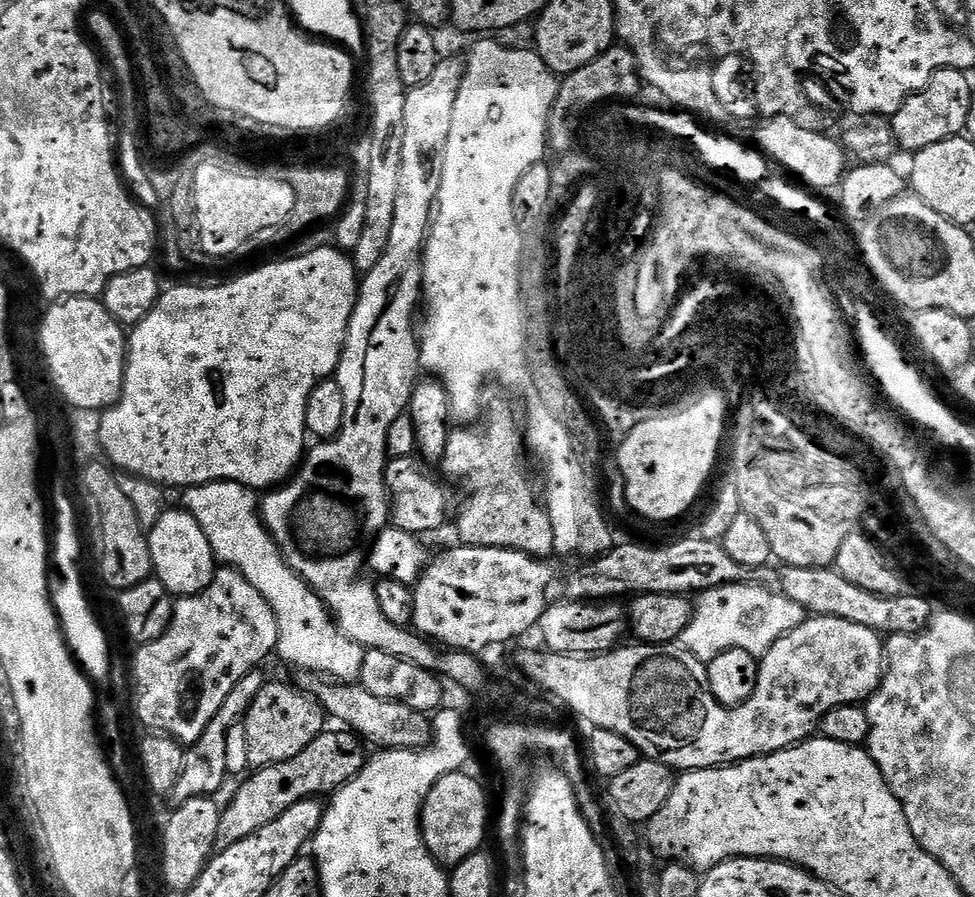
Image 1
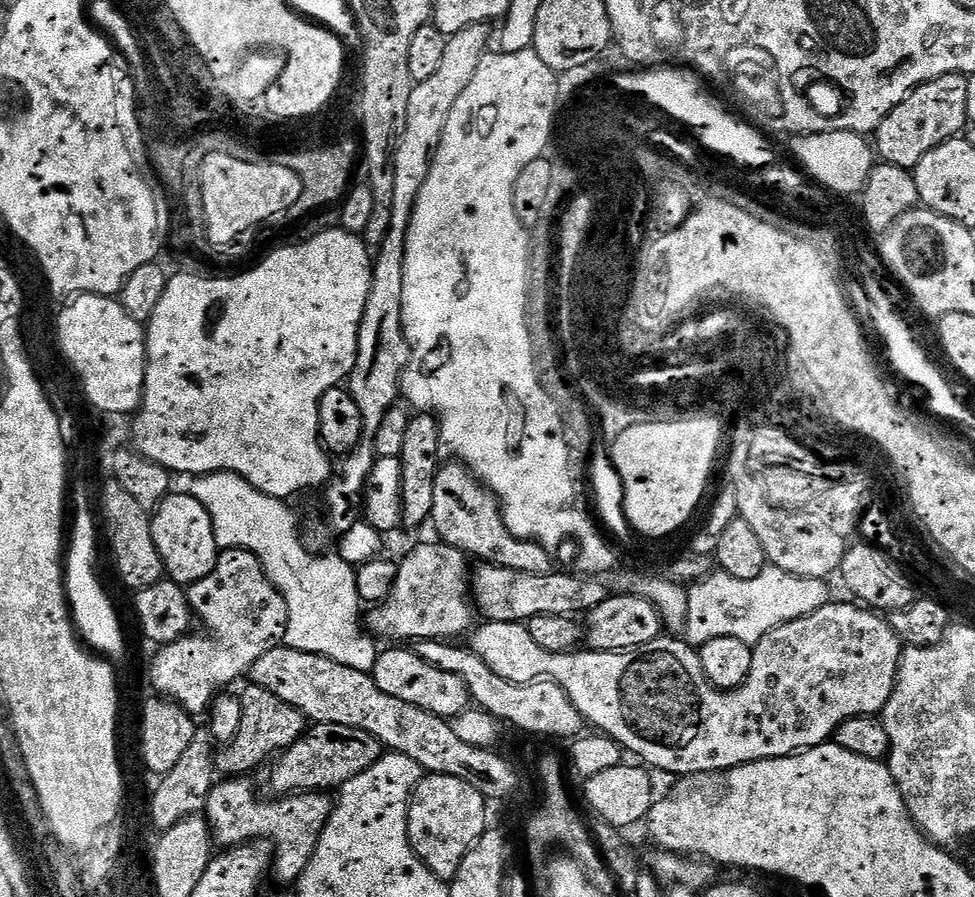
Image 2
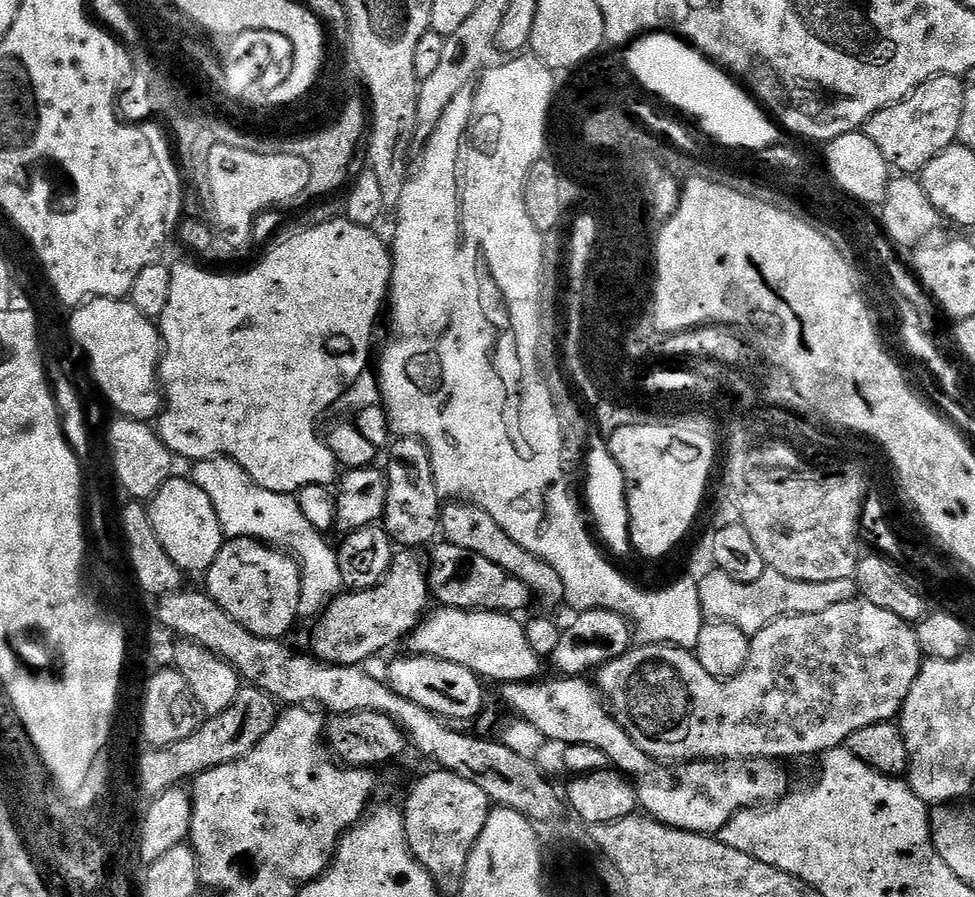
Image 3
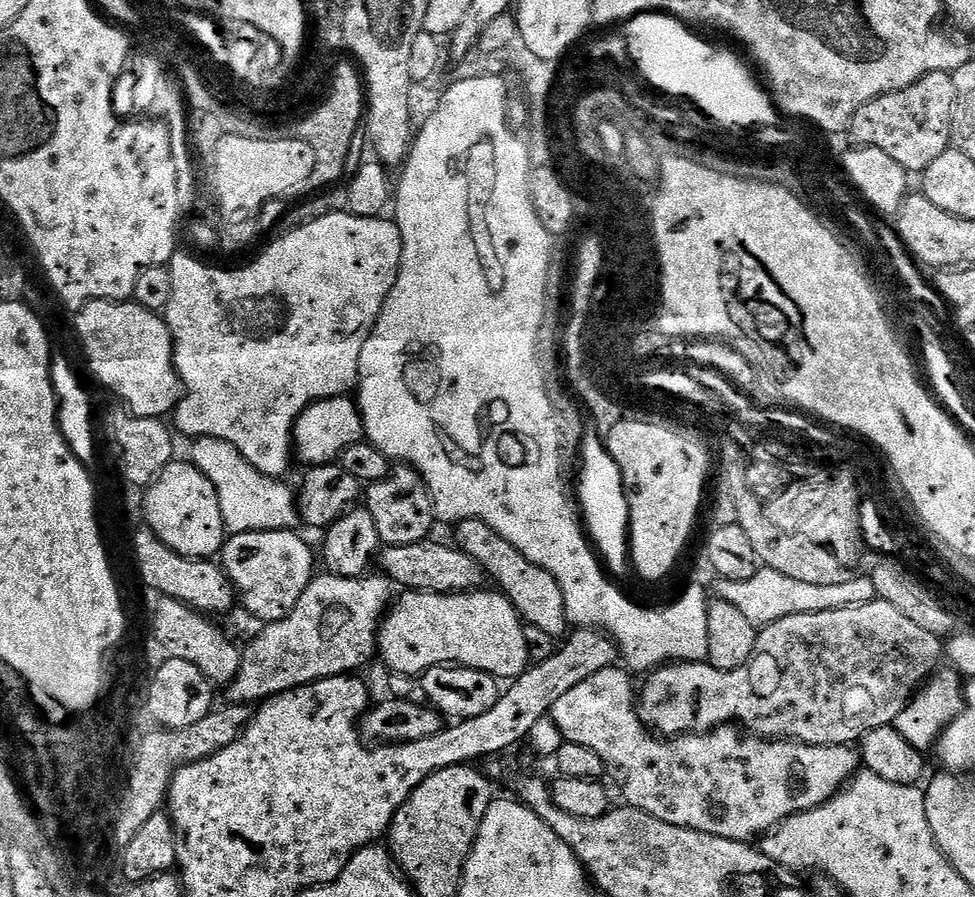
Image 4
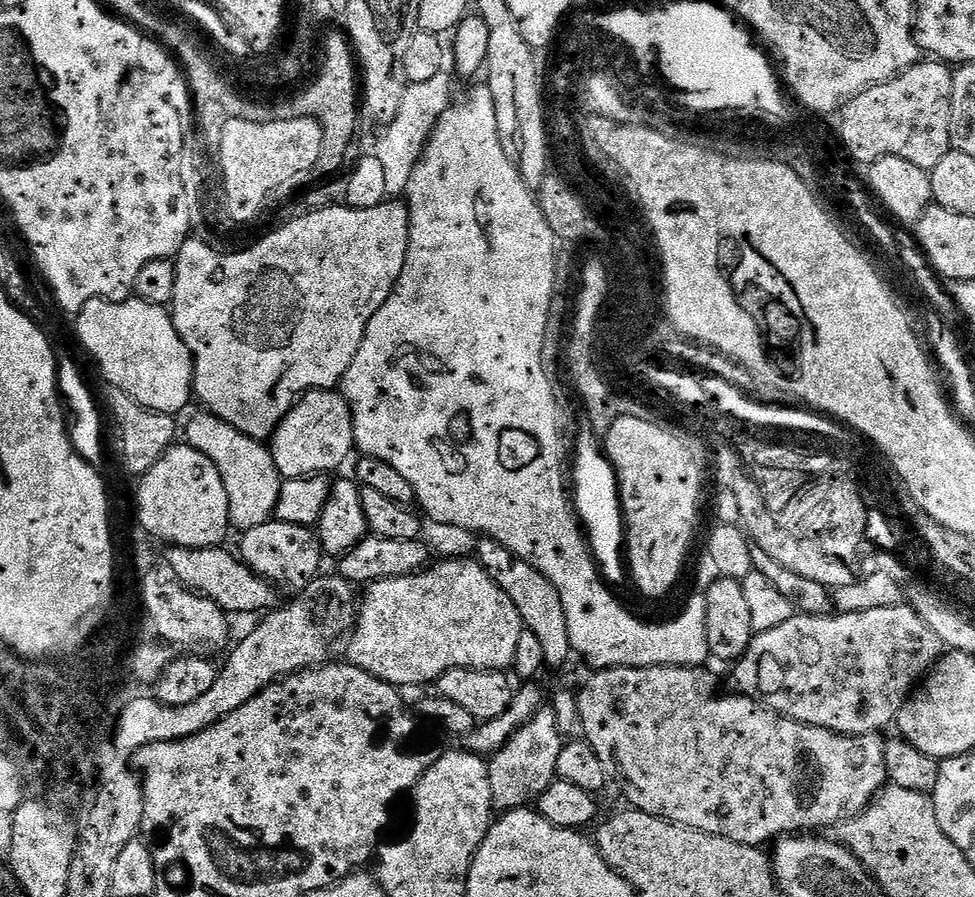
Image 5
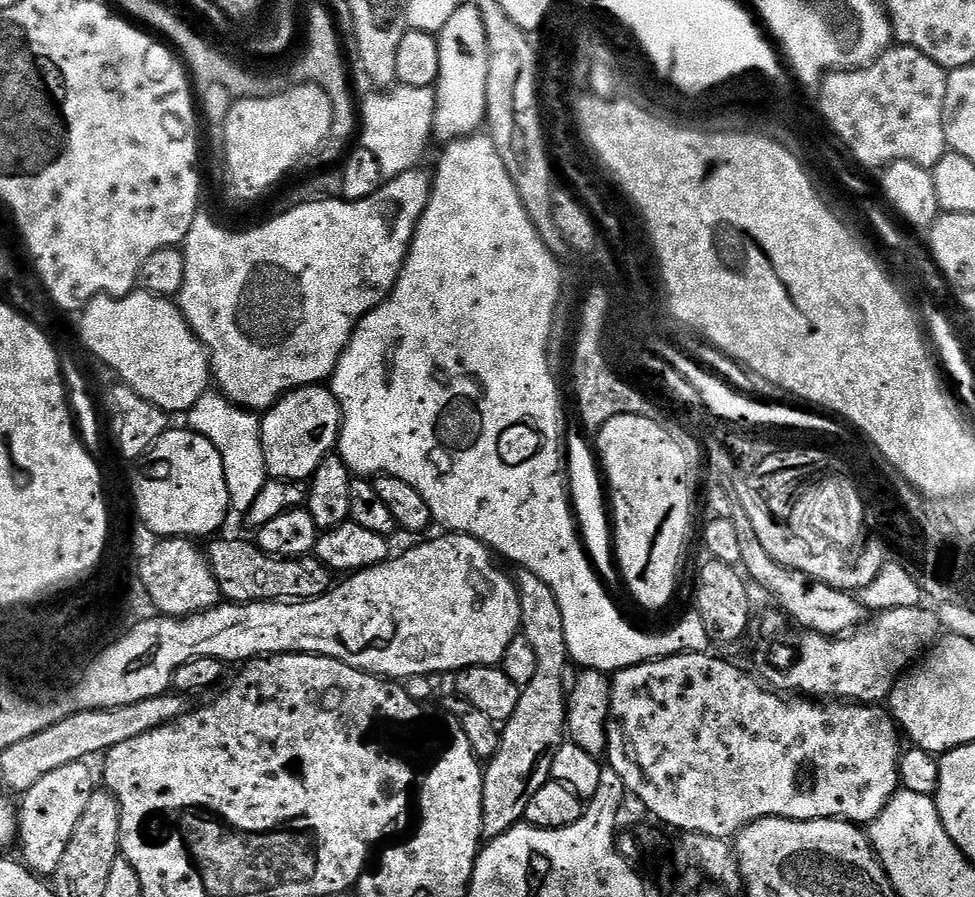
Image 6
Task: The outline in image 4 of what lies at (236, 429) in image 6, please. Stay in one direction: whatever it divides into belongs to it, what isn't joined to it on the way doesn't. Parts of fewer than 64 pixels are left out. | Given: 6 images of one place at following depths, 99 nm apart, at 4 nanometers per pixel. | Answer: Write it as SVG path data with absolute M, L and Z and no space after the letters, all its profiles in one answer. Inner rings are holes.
M197 436L191 441L187 459L218 490L218 506L222 506L225 533L253 532L254 530L295 529L298 524L298 500L283 479L259 472L230 444L222 438Z

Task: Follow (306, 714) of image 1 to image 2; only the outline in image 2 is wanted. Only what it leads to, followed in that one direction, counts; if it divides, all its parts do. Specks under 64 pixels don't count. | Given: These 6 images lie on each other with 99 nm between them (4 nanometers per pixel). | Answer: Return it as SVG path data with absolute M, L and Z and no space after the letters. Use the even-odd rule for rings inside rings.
M249 683L248 689L242 692L242 722L238 726L238 734L234 734L234 742L221 747L214 756L214 767L217 773L228 778L240 778L252 774L263 760L271 761L273 757L285 752L290 745L298 742L306 731L304 715L290 702L282 702L270 690L262 690L262 686Z

